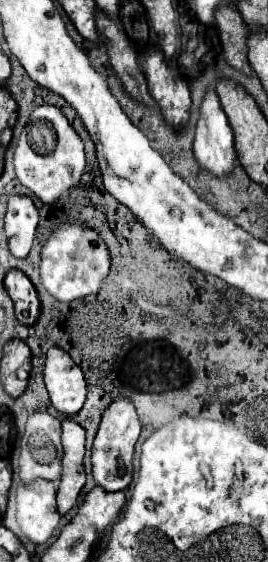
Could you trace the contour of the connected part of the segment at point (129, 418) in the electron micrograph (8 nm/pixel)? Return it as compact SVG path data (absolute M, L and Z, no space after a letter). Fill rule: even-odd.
M126 398L114 400L108 410L102 414L102 422L98 428L98 434L92 444L92 474L98 486L102 486L108 492L118 492L124 490L130 480L132 480L132 456L134 456L134 446L140 436L140 420L134 410L134 404ZM124 466L126 474L118 476L118 468Z

